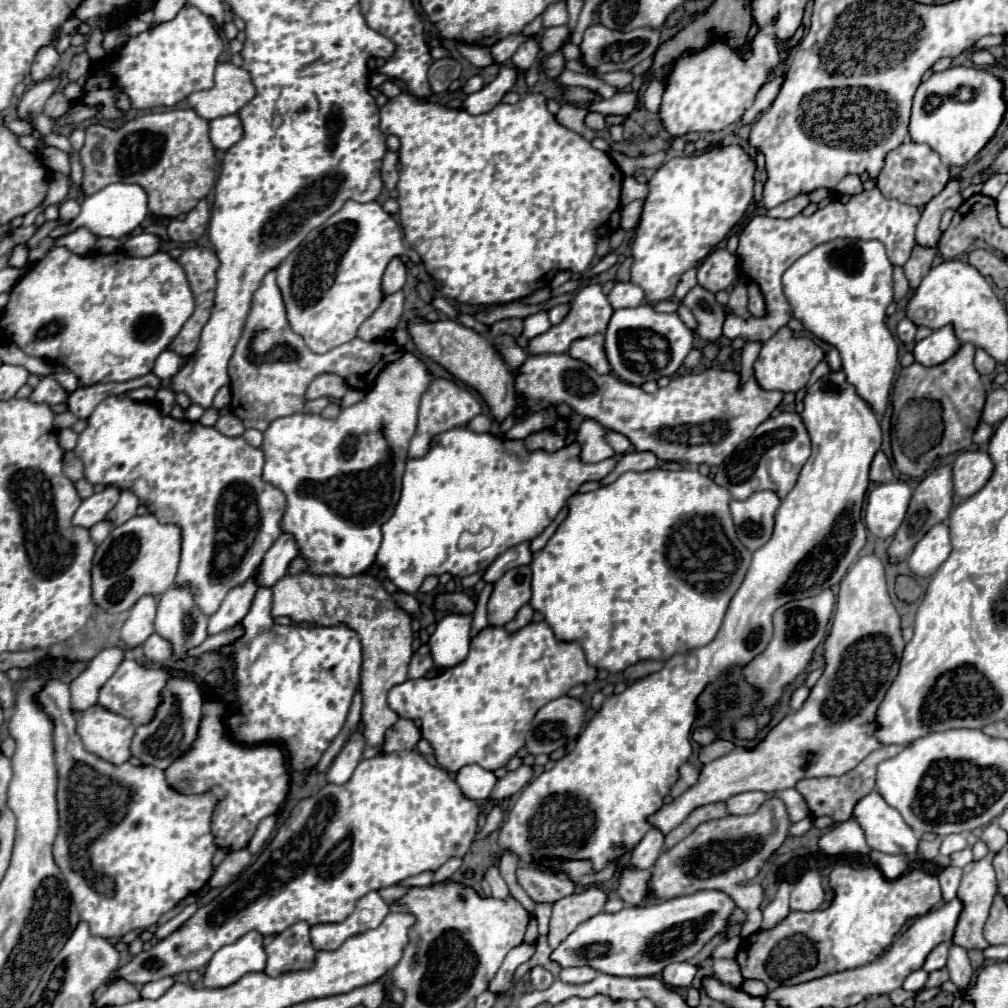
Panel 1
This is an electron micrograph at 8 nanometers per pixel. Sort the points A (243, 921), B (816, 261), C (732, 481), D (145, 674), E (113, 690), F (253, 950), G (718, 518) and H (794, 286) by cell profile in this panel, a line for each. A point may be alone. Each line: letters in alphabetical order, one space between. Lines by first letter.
A
B H
C
D E
F
G

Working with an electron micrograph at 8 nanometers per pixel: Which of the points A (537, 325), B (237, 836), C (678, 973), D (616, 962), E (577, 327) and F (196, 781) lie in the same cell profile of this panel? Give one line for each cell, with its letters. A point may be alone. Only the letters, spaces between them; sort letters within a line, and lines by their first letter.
A
B F
C
D
E

